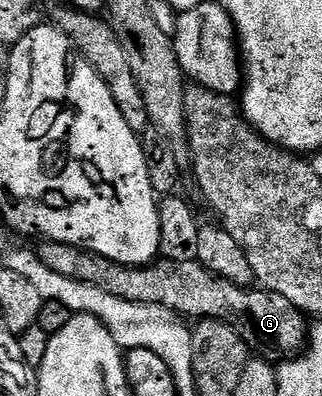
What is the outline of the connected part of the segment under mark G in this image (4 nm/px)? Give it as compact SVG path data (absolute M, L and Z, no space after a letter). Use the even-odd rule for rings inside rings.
M44 242L35 249L42 263L56 274L74 282L88 283L114 298L130 303L153 304L174 311L181 318L192 322L217 320L230 326L248 343L249 349L272 362L293 359L305 351L305 317L282 294L257 290L252 286L241 286L235 280L215 276L199 260L174 262L165 258L157 259L147 266L127 266L95 256L65 244Z

